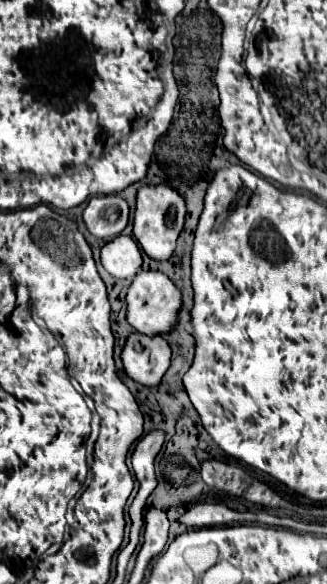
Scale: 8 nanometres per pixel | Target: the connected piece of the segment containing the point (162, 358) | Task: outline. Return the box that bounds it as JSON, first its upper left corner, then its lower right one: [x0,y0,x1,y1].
[121,331,171,385]

